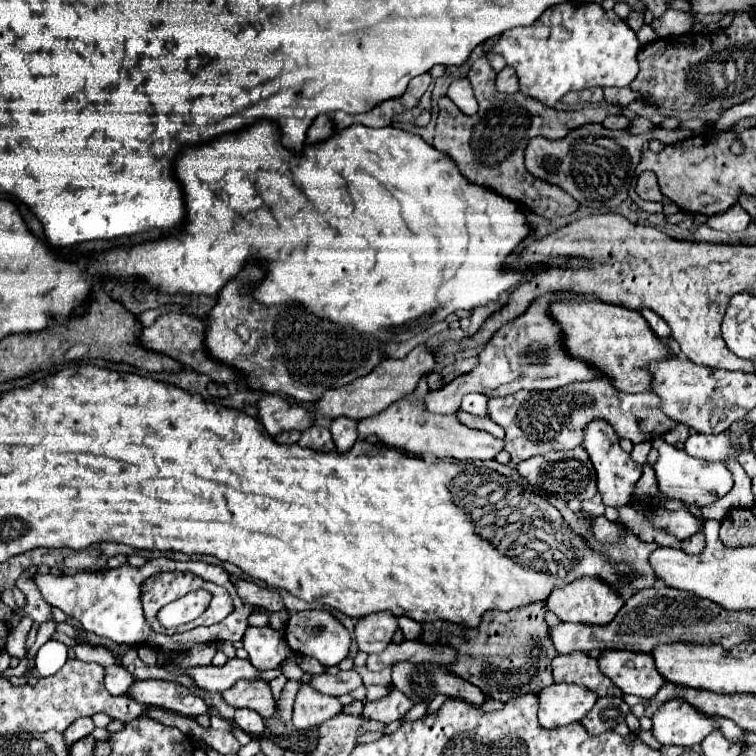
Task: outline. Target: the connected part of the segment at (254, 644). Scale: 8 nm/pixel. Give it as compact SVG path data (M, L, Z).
M249 627L243 635L243 647L249 653L251 665L259 671L279 667L291 653L283 631L273 627Z

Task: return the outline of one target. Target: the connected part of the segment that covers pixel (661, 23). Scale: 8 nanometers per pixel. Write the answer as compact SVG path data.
M667 9L659 19L653 19L649 27L659 35L659 37L677 37L687 31L691 31L691 21L693 17L675 9Z

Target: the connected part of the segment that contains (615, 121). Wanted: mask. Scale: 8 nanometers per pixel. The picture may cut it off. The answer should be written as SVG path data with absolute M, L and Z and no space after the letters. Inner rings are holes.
M611 115L603 121L605 129L627 129L629 127L629 119L623 115Z

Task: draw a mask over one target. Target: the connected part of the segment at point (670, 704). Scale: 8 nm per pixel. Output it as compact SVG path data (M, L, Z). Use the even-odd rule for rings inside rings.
M671 699L663 703L651 719L653 735L663 745L693 747L717 729L711 717L703 715L681 699Z

